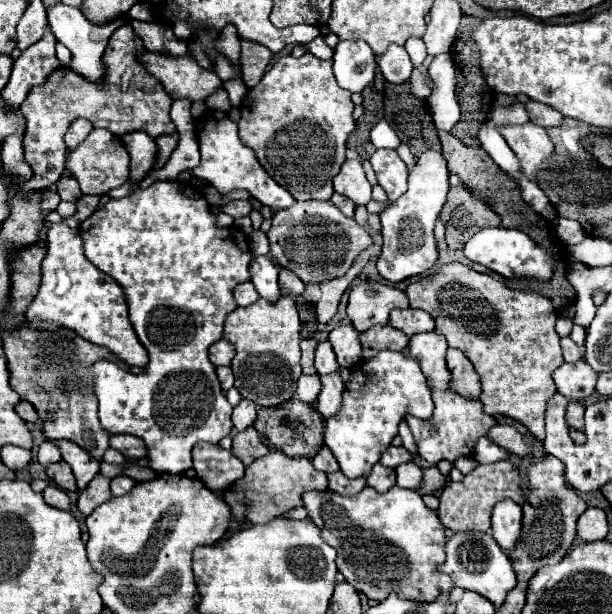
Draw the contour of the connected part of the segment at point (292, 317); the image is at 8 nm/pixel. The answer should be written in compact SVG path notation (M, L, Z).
M282 296L276 304L260 298L248 308L236 308L228 314L224 324L224 338L236 346L236 356L232 360L232 372L236 376L236 388L242 398L252 400L256 406L280 406L294 398L296 382L302 374L300 370L300 318L292 296Z

